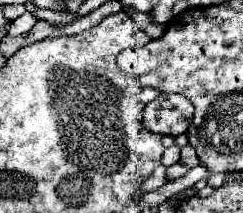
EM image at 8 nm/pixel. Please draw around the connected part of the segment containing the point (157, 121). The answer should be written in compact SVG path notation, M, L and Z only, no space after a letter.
M160 93L144 109L144 125L162 135L182 135L194 117L194 105L184 95Z

